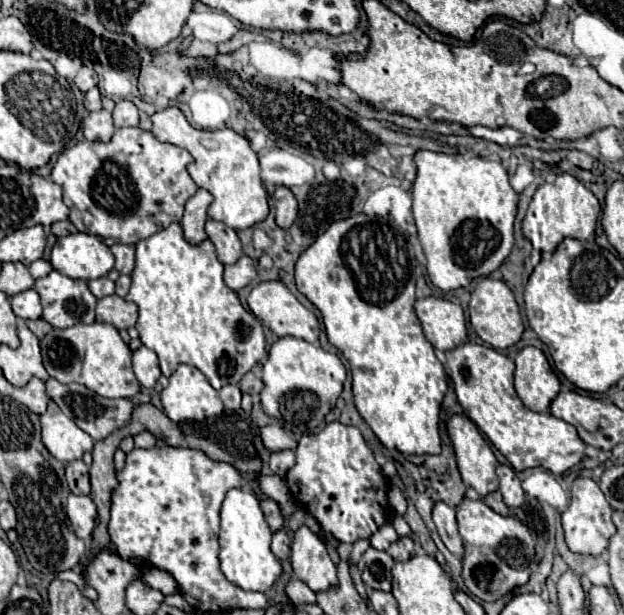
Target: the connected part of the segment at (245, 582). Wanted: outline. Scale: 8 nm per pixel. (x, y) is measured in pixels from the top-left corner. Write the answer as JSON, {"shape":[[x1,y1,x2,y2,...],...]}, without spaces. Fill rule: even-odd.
{"shape":[[230,489,220,509,220,571,224,573,224,577,246,591,262,591,262,593,268,591,282,573,280,561,270,551,270,539,272,539,272,531,268,529,268,523,262,515,258,497,246,489]]}

